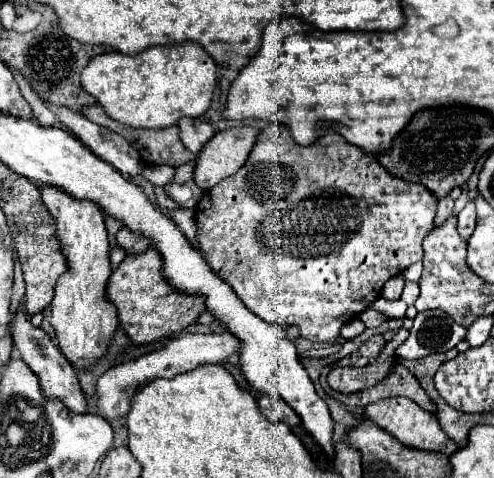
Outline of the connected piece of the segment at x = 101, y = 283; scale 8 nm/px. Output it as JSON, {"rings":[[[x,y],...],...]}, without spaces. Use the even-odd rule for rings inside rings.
{"rings":[[[40,185],[40,191],[44,205],[56,221],[56,233],[68,261],[68,271],[58,279],[54,299],[50,303],[50,323],[58,335],[58,349],[72,365],[84,369],[102,357],[118,327],[116,307],[106,297],[108,279],[112,275],[110,243],[104,223],[106,215],[98,205],[92,205],[90,201],[76,201],[74,197],[68,197],[68,193],[52,189],[52,185]]]}

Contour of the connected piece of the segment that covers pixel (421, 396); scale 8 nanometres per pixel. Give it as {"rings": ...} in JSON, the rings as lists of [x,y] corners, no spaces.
{"rings":[[[396,363],[392,367],[392,371],[388,373],[388,377],[384,381],[380,381],[378,385],[374,387],[368,387],[364,391],[358,391],[358,393],[338,393],[334,389],[328,387],[326,383],[326,373],[328,373],[328,367],[322,371],[320,375],[320,385],[322,389],[334,397],[336,401],[344,403],[344,405],[354,405],[354,407],[364,407],[368,403],[374,403],[374,401],[380,401],[380,399],[388,399],[388,397],[398,397],[398,395],[404,395],[408,399],[412,399],[414,403],[418,403],[422,409],[434,413],[436,405],[428,399],[428,395],[424,393],[424,389],[418,385],[416,377],[402,365],[402,363]]]}

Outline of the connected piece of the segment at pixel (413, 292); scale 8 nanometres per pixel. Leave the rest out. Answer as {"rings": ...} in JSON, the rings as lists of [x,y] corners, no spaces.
{"rings":[[[406,281],[406,285],[404,285],[404,291],[402,291],[402,297],[400,297],[400,299],[402,299],[406,305],[414,305],[416,297],[418,297],[418,283]]]}

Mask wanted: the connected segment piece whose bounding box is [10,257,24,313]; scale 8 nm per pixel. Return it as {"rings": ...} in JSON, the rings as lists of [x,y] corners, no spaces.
{"rings":[[[16,257],[16,261],[14,261],[14,295],[12,295],[12,307],[10,307],[12,313],[16,311],[20,301],[24,301],[24,277],[22,277],[22,265]]]}

